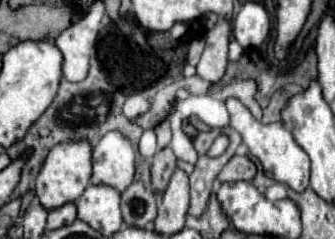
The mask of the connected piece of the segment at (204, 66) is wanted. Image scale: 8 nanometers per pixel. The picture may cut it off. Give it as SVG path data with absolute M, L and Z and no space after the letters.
M223 16L217 18L217 24L207 32L205 50L197 64L197 74L209 82L219 82L227 66L227 46L231 36L231 22Z

